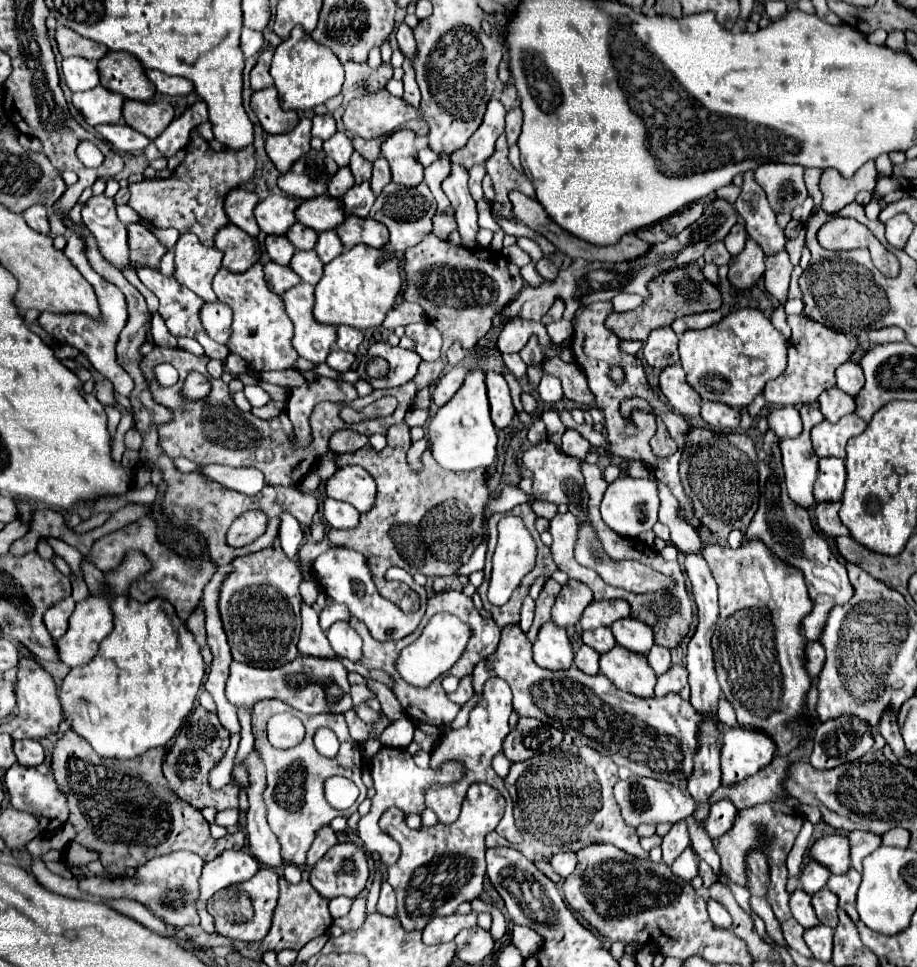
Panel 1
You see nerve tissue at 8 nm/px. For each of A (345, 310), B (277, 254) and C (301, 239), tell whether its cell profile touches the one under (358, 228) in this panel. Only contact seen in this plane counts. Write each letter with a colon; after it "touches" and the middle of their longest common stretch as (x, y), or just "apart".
A: touches (365, 245)
B: apart
C: apart

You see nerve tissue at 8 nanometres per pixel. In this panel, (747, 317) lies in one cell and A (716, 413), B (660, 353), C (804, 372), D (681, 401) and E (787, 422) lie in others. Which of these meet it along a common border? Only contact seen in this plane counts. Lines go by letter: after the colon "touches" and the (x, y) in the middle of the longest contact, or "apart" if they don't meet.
A: touches (722, 403)
B: touches (678, 350)
C: touches (782, 371)
D: touches (689, 383)
E: apart

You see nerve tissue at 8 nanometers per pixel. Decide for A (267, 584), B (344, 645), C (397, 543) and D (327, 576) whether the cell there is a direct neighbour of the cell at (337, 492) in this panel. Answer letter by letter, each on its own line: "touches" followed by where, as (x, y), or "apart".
A: apart
B: apart
C: touches (371, 477)
D: apart

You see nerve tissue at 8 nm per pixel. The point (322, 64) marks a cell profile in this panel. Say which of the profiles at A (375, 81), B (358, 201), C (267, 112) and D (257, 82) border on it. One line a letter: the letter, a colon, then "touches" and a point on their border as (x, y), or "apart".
A: touches (344, 77)
B: apart
C: touches (279, 102)
D: touches (270, 67)

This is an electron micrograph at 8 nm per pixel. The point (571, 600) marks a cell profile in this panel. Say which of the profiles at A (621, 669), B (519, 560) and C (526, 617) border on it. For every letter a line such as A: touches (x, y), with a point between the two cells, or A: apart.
A: apart
B: apart
C: apart

